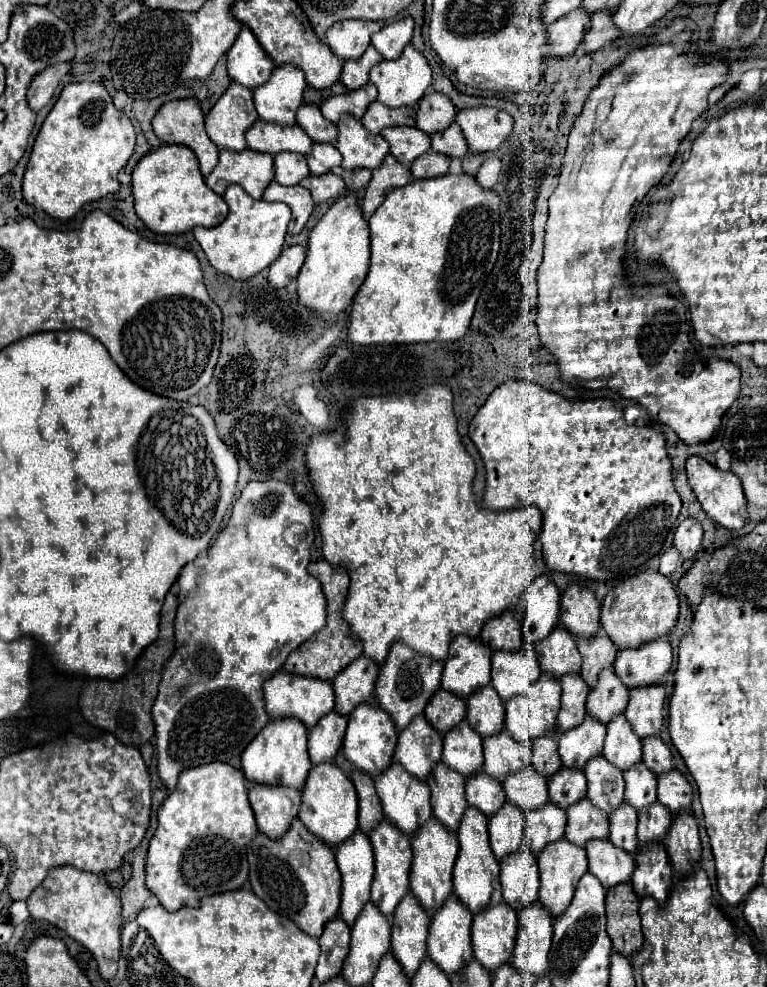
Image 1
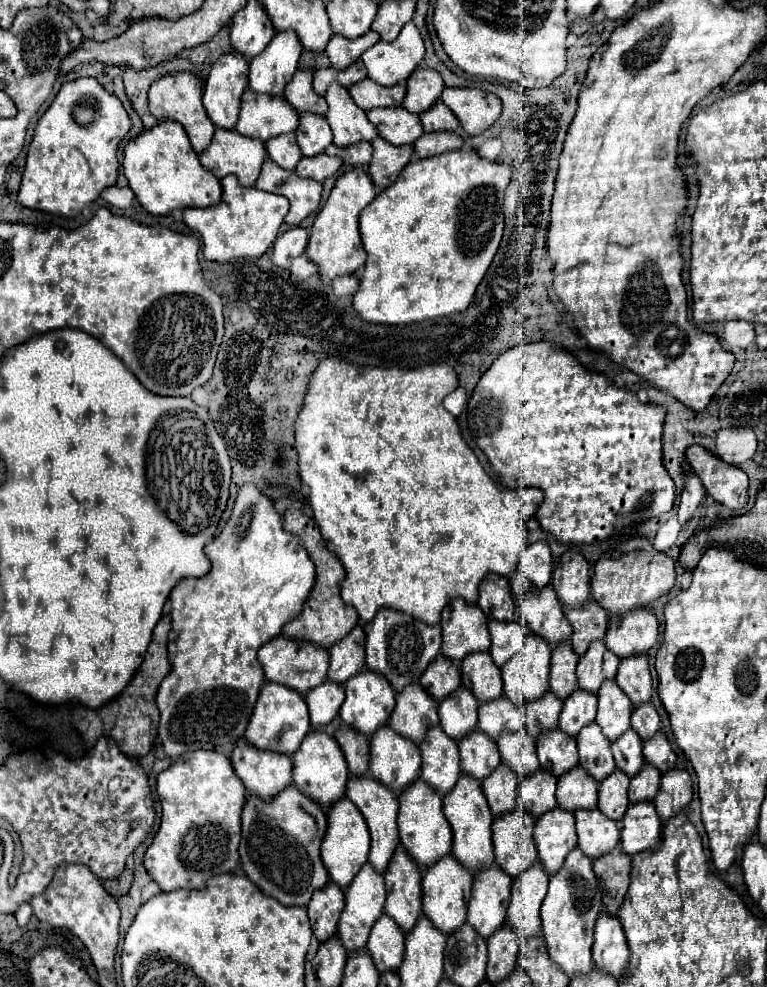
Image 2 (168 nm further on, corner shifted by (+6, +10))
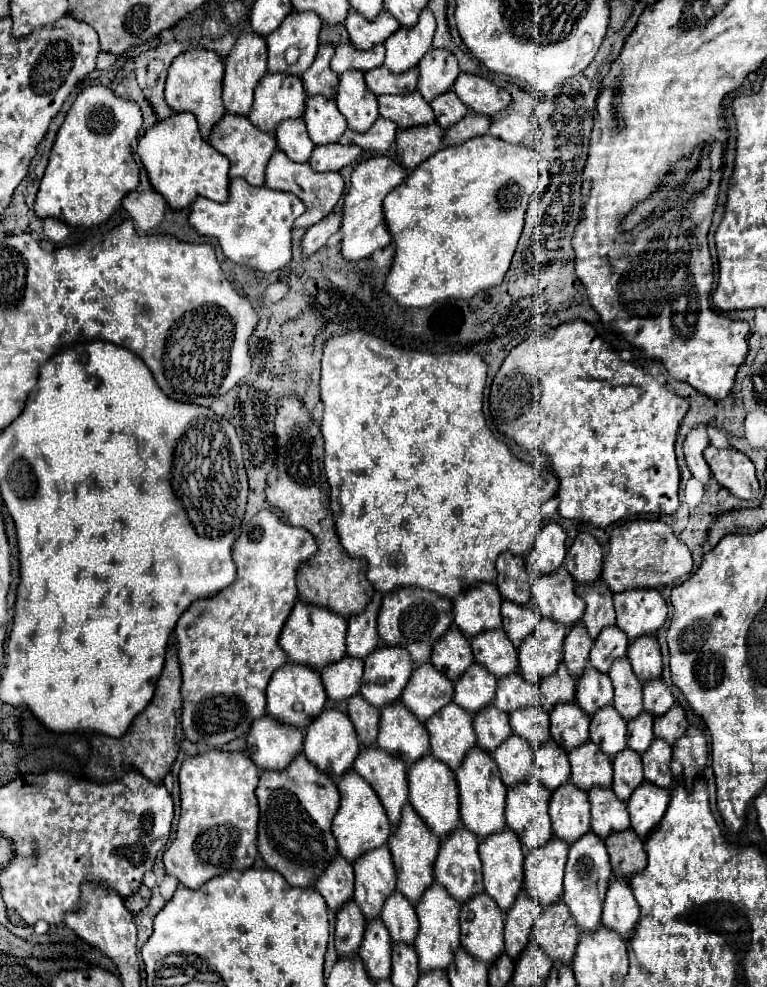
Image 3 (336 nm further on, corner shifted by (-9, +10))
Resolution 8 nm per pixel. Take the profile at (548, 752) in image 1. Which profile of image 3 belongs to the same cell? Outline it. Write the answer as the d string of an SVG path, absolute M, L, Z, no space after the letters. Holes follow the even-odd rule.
M564 660L560 664L560 670L556 670L554 678L544 678L540 684L540 706L550 712L558 702L572 702L576 696L576 682L572 682L572 676L568 674L568 668L564 666Z

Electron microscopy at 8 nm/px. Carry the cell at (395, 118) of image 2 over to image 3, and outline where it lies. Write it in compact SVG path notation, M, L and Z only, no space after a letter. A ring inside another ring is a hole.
M416 90L412 94L382 94L378 98L380 114L392 122L396 122L400 128L420 126L420 124L432 124L434 112L428 102L424 102L422 94Z

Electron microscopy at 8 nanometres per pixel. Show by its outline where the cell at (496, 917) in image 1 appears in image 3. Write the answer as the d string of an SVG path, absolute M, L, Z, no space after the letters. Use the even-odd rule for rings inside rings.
M506 828L506 830L500 830L500 834L494 834L492 838L488 838L488 842L480 842L478 854L482 860L486 894L490 894L502 910L508 910L524 884L524 870L522 870L524 852L522 852L520 840L516 838L516 834L512 834L512 830Z

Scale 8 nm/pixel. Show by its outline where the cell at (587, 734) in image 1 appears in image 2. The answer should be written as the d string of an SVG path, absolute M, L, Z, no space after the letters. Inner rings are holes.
M575 690L563 704L559 714L559 730L567 736L577 736L581 728L595 722L597 696L585 694L585 690Z

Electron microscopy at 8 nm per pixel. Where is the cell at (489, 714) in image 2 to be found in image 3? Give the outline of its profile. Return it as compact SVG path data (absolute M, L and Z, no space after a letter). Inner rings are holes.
M520 672L498 680L494 702L500 710L510 714L518 708L534 704L536 700L538 700L538 690L530 682L524 682L524 678L520 678Z

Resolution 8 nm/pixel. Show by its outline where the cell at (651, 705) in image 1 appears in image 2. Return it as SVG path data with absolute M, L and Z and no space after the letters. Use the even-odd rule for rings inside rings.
M647 656L623 658L619 664L619 672L617 672L615 682L629 696L633 706L641 706L641 704L649 702L653 684L651 684Z

